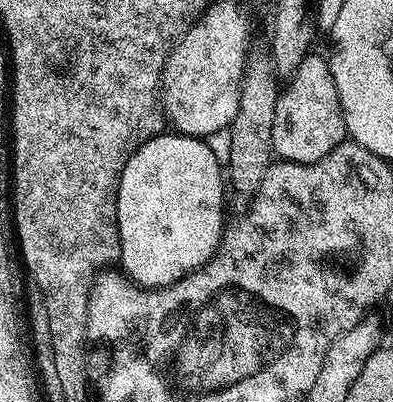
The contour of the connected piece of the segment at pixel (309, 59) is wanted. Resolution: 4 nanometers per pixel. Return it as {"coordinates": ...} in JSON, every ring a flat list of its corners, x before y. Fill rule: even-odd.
{"coordinates":[[316,53,307,54,300,67,290,75,288,86,286,82,278,96,278,108,274,108,272,152,277,159,286,162,310,164,322,160,322,156,345,141,348,133,328,58]]}

